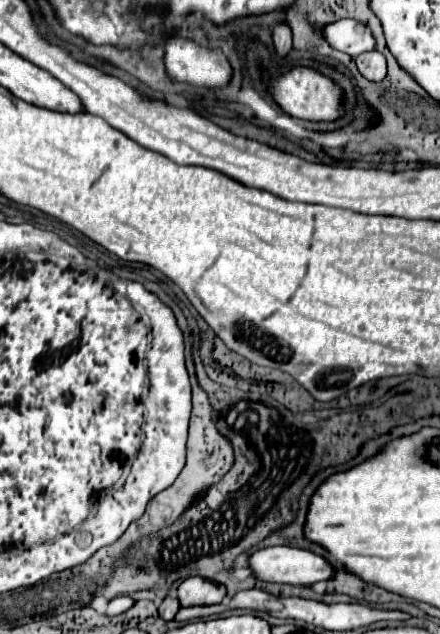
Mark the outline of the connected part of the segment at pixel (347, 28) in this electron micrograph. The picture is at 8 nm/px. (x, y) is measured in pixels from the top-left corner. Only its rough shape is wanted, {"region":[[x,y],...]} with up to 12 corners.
{"region":[[359,21],[323,29],[337,51],[357,57],[375,49],[371,29]]}

